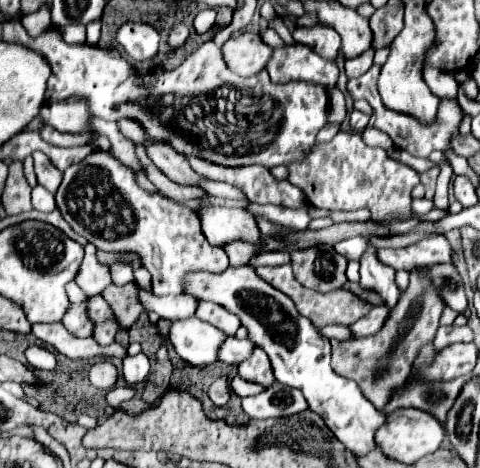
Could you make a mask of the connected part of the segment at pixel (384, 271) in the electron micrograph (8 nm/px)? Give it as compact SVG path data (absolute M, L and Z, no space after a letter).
M366 236L366 252L362 254L362 266L360 266L360 284L362 288L372 288L376 290L384 302L394 308L394 304L400 298L398 286L394 282L394 268L390 268L388 264L378 262L378 256L374 256L374 252L378 252L378 248L372 244L372 238Z

